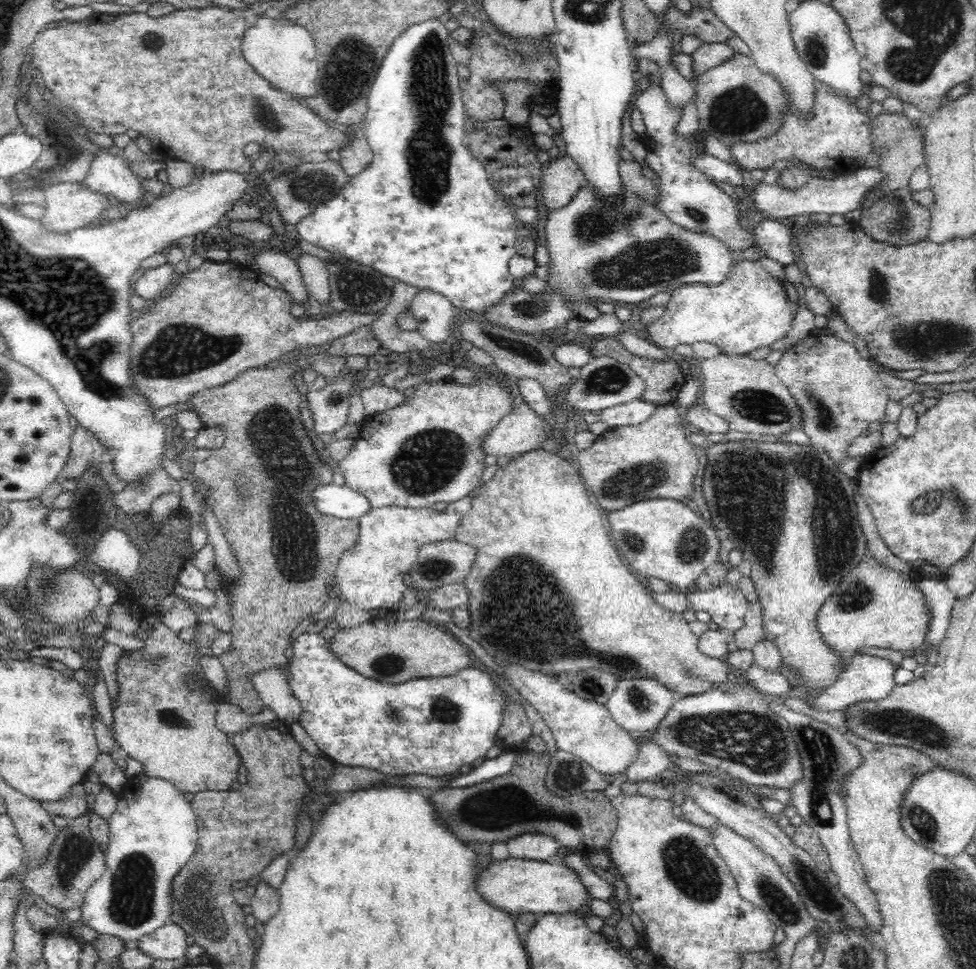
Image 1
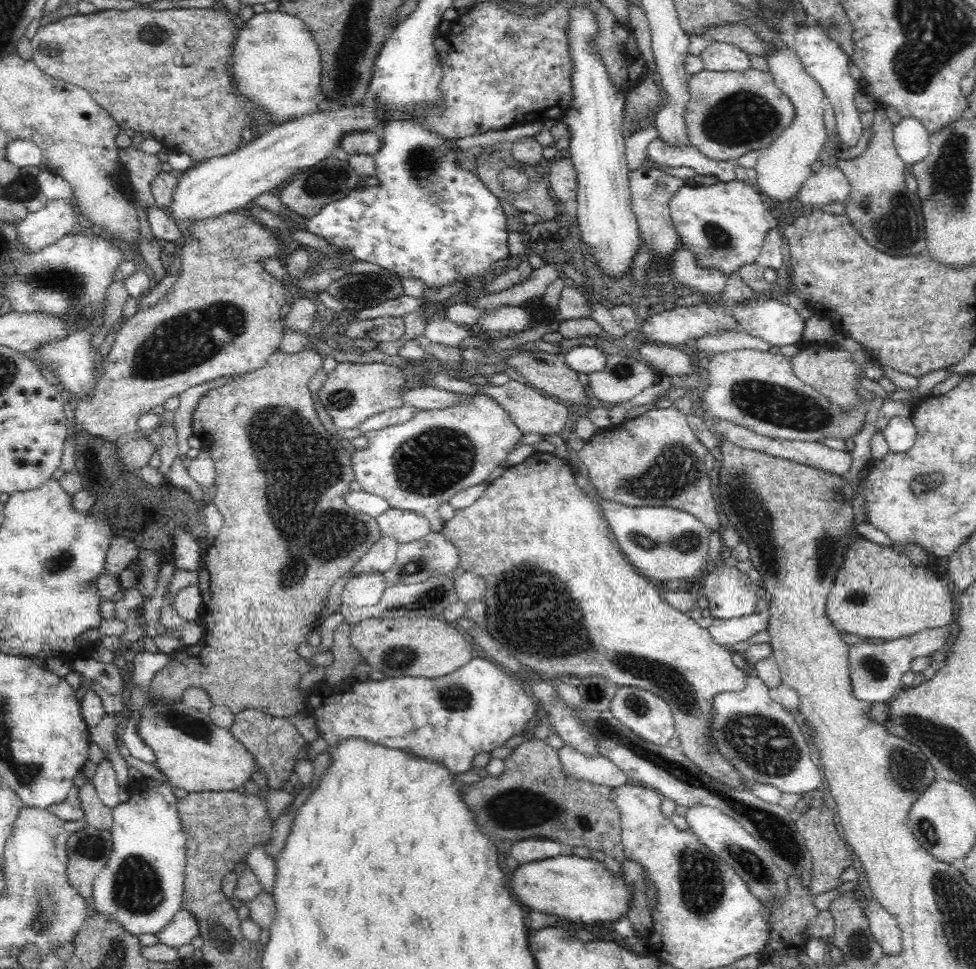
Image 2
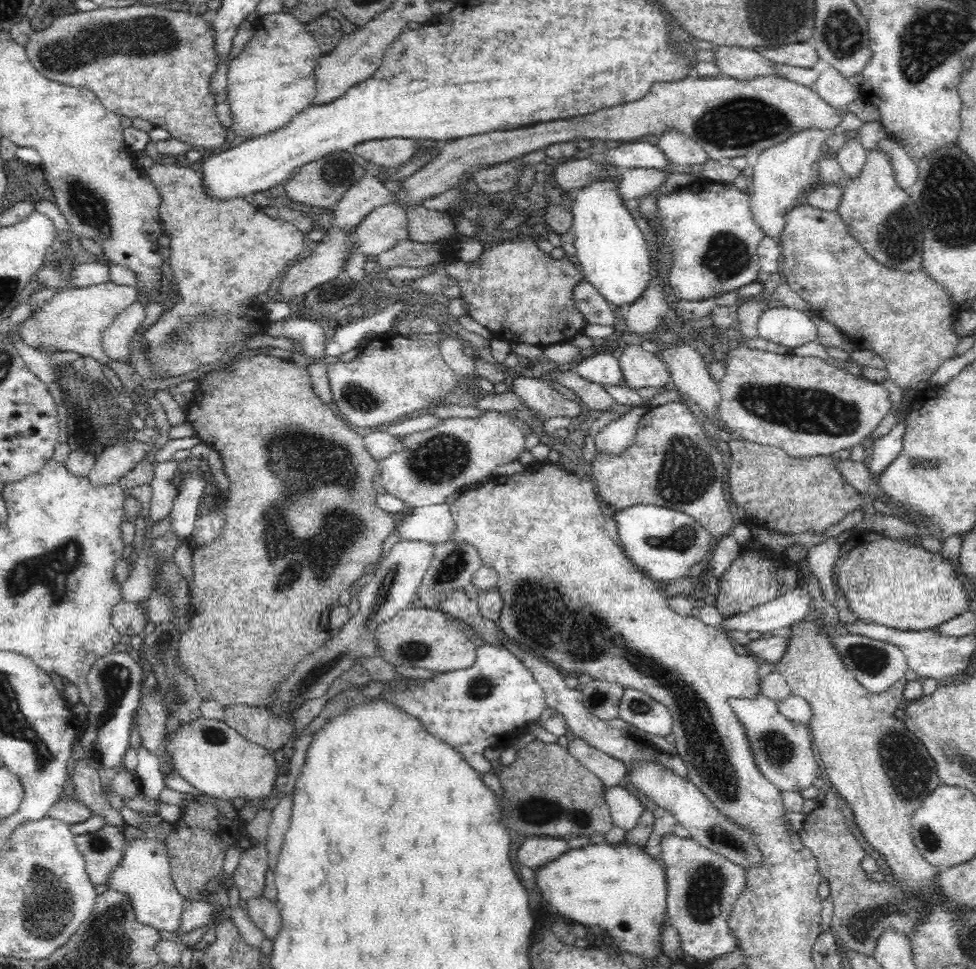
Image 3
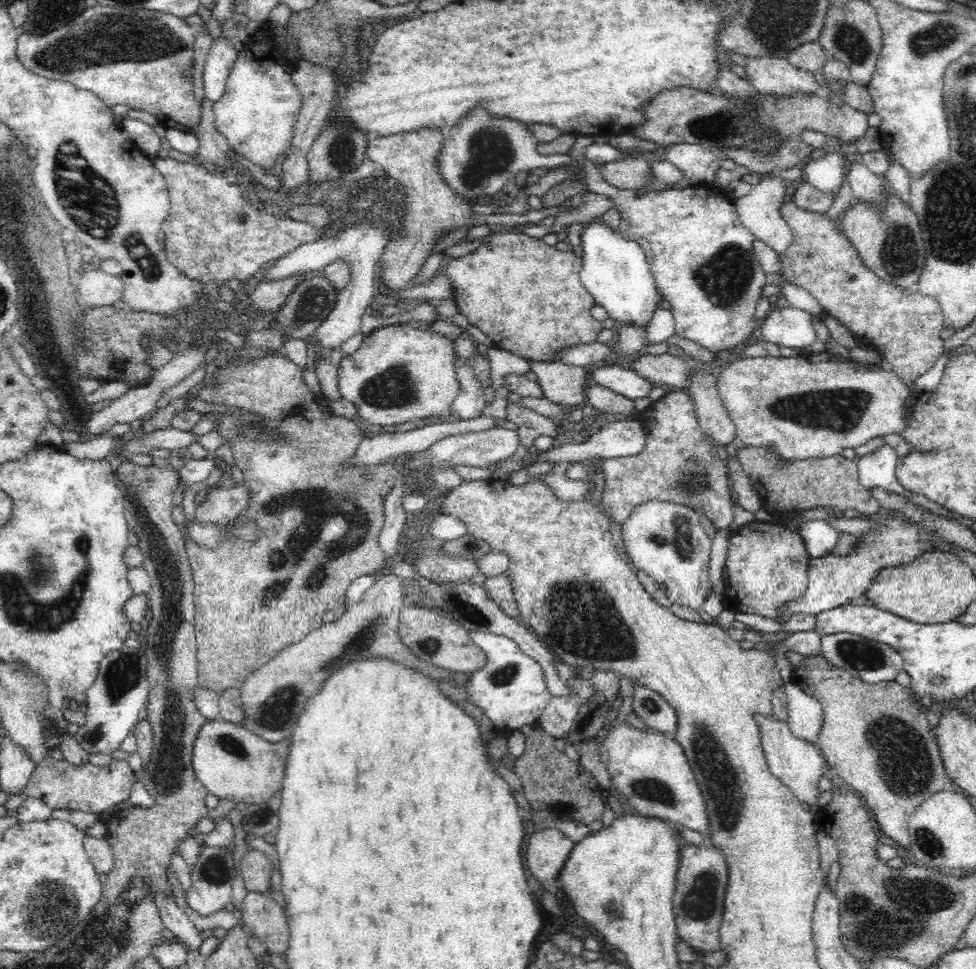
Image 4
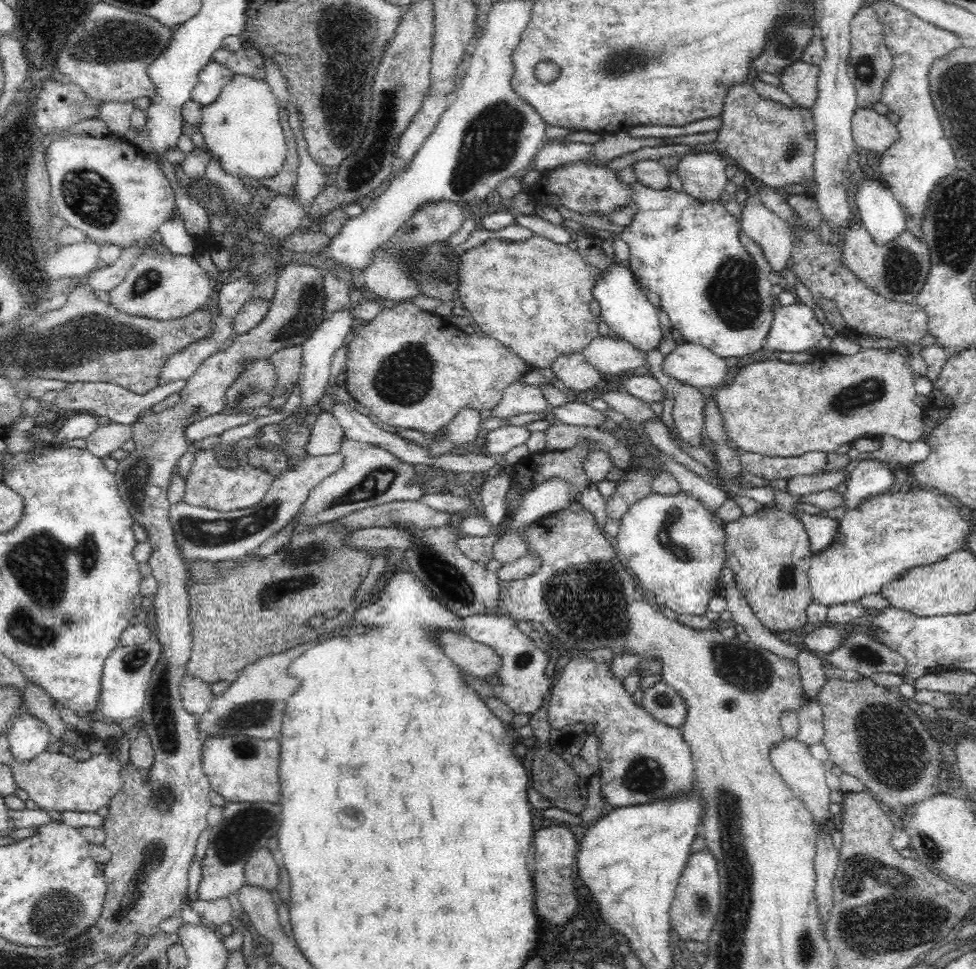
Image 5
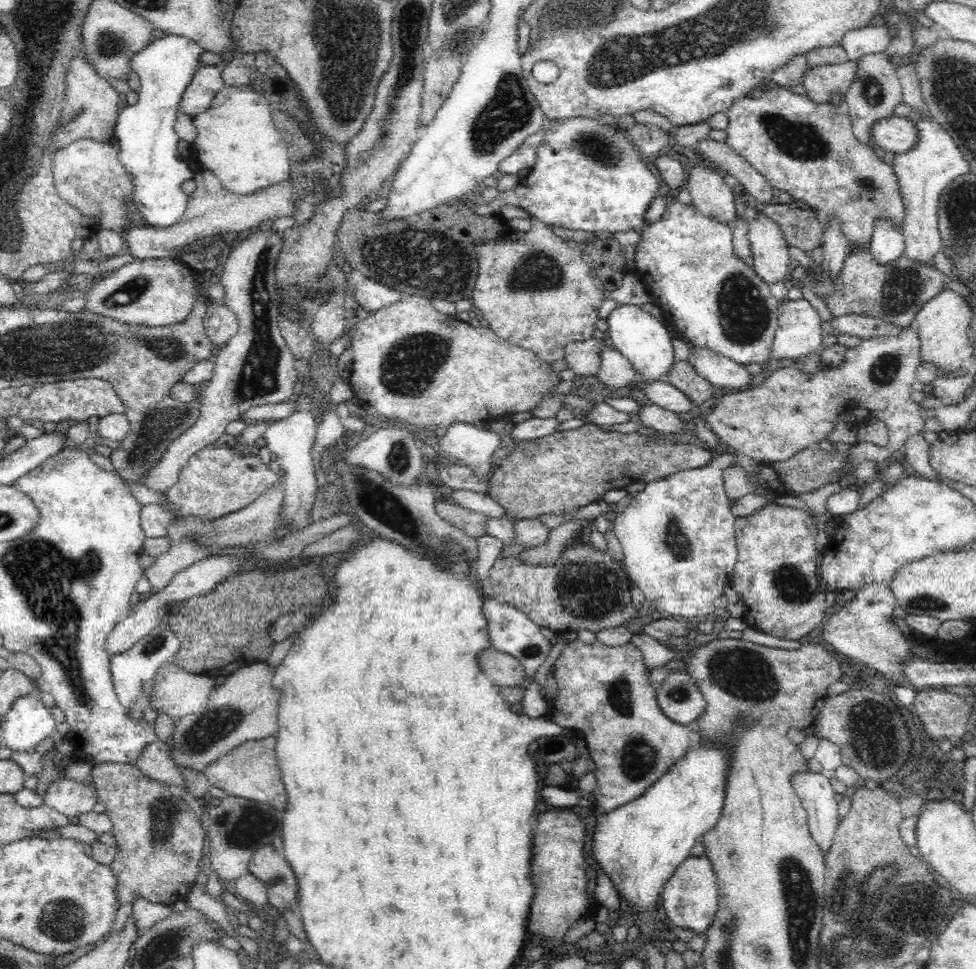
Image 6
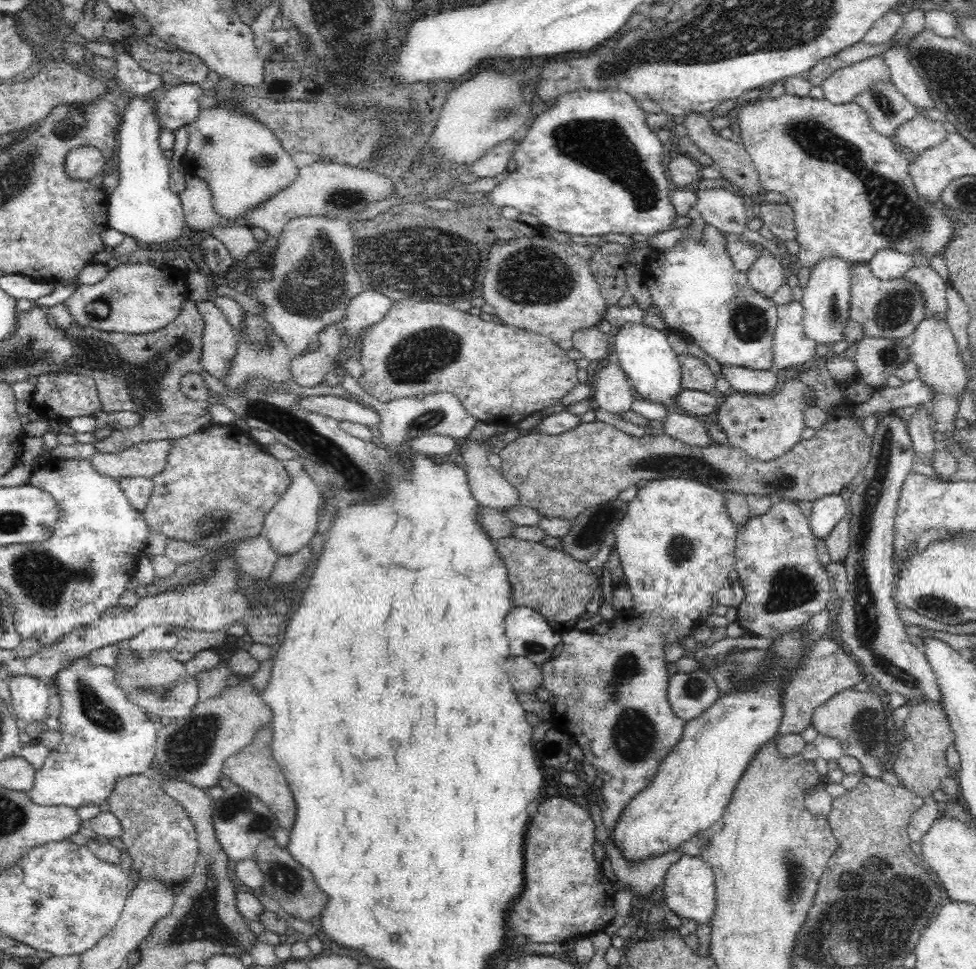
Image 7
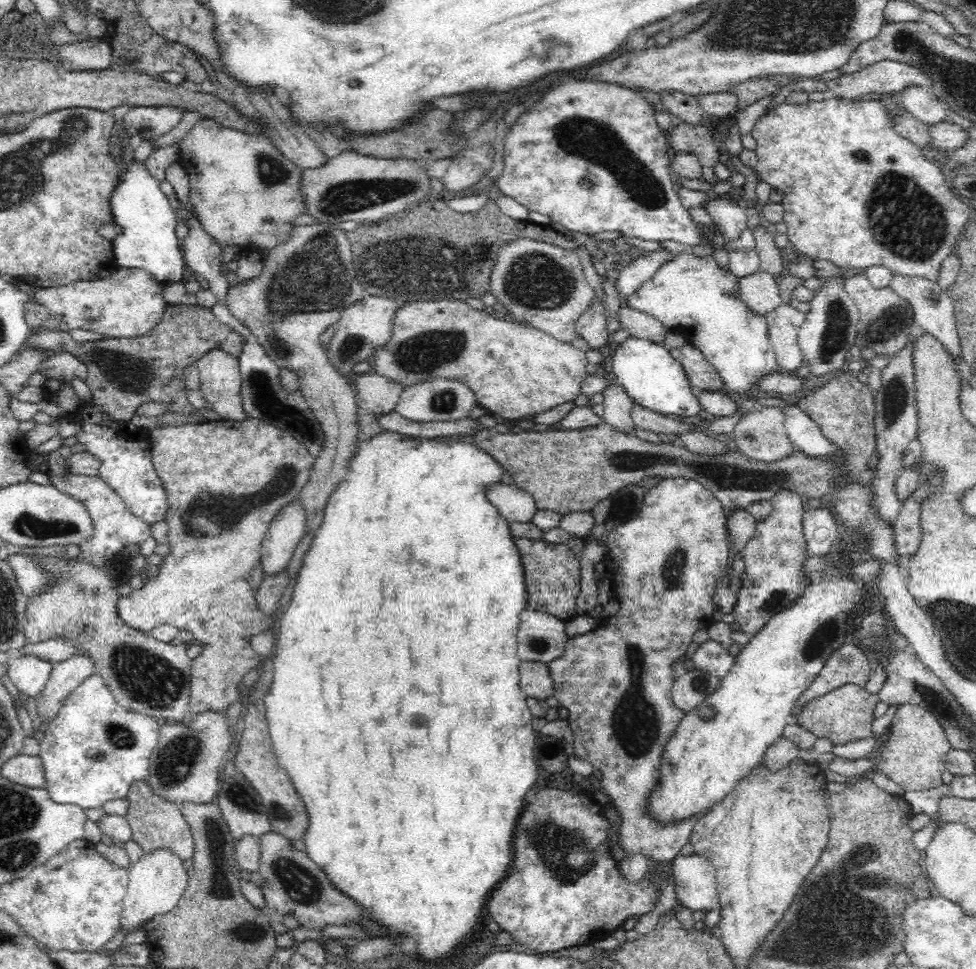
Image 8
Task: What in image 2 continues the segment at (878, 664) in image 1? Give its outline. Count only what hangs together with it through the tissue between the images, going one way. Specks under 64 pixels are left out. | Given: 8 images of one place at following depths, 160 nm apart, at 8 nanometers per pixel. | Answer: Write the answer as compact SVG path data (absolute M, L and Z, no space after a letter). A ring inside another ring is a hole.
M948 626L921 630L912 636L886 641L882 645L858 643L849 646L849 671L852 695L866 702L888 702L903 688L902 674L910 670L910 662L918 656L929 656L940 650L950 636Z

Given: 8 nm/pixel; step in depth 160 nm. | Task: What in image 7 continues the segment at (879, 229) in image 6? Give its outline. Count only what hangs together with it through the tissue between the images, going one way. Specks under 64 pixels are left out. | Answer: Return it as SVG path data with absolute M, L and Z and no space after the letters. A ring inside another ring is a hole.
M880 248L867 263L876 278L886 281L904 275L912 266L912 257L893 248Z

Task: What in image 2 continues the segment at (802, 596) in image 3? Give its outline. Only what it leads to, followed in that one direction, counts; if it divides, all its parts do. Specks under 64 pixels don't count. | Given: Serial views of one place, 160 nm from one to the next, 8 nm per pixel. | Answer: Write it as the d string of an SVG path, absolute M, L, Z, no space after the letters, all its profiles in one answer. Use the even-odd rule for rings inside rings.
M768 612L750 613L748 616L733 619L713 619L712 624L706 629L718 645L731 649L734 644L744 642L752 634L765 630L766 626L768 626Z

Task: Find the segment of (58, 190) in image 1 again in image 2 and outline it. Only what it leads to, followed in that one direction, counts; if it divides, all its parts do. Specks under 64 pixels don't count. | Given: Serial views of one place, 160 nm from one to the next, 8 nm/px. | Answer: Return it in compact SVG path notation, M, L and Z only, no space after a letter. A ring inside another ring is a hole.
M48 199L46 206L42 210L29 212L28 216L18 223L17 229L21 240L23 240L23 244L25 244L25 248L29 248L29 250L42 250L44 246L54 244L62 236L71 234L74 224L78 222L77 218L78 213L74 211L70 199Z

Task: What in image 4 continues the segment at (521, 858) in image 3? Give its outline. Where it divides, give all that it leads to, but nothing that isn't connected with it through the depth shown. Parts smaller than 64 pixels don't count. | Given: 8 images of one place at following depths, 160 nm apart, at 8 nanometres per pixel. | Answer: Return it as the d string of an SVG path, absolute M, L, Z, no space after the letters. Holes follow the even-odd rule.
M556 827L532 834L526 848L526 866L546 892L556 894L558 872L561 872L574 844Z

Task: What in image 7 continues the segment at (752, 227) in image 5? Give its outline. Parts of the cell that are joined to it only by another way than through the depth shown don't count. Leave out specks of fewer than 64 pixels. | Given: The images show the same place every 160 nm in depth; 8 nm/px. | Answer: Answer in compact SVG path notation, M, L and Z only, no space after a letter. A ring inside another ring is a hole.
M763 247L747 272L747 283L754 291L771 299L777 288L784 284L784 269L781 261Z

